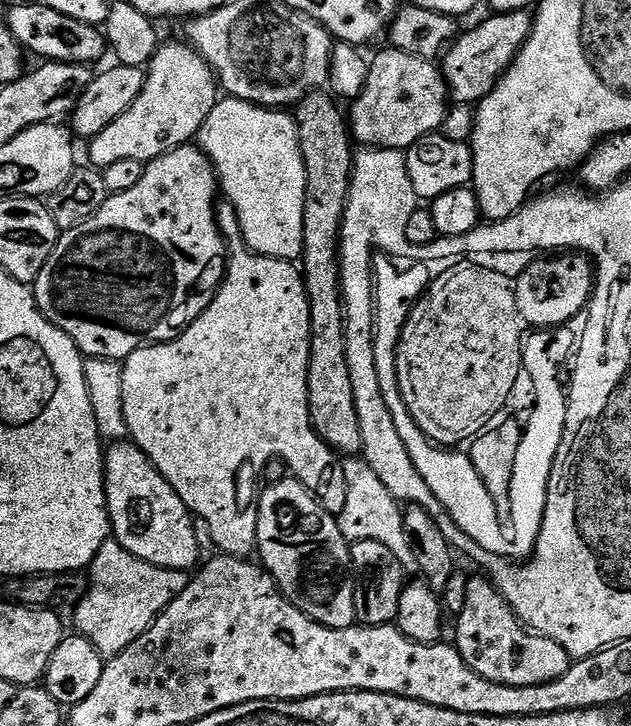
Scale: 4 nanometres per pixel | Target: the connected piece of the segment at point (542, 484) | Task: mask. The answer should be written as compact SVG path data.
M554 382L554 386L542 388L540 392L528 392L518 384L514 384L512 390L514 398L512 398L510 406L524 406L528 410L528 424L526 424L526 430L524 430L524 436L522 436L522 442L520 442L520 448L518 448L518 454L514 460L517 477L514 482L514 499L510 500L513 503L512 511L514 511L518 533L516 544L510 545L501 528L497 528L494 492L486 490L480 484L472 466L464 458L440 454L438 502L442 502L442 506L446 506L447 512L454 518L454 522L457 522L458 526L482 549L511 560L522 560L532 554L540 537L540 527L544 521L546 498L548 497L548 483L554 466L554 458L558 454L558 446L562 442L568 401L561 382Z

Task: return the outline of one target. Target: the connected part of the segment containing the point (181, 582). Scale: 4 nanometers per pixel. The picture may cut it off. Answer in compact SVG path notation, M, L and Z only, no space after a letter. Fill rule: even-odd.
M109 538L98 550L90 565L90 587L80 603L75 605L75 631L88 639L98 654L111 658L122 654L148 627L186 590L190 576L169 568L159 568L142 562L114 538Z

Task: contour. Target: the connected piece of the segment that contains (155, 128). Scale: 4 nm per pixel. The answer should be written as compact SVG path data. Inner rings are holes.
M161 43L154 58L146 65L145 85L137 100L101 133L91 137L88 156L97 169L103 170L122 158L149 161L171 148L177 148L199 137L200 127L218 99L215 72L190 44Z

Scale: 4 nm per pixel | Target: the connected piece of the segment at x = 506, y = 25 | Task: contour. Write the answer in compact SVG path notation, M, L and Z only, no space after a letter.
M501 12L489 17L477 28L469 32L467 29L457 36L452 47L442 57L442 75L455 103L475 106L488 97L504 76L505 70L516 61L516 55L532 33L533 17L528 12Z

